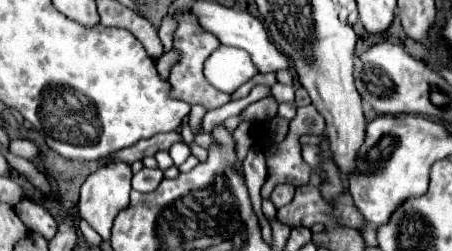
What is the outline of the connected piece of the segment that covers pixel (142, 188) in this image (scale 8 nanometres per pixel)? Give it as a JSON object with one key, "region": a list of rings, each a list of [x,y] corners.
{"region":[[[143,168],[139,170],[135,176],[133,176],[133,190],[137,192],[153,192],[159,182],[163,180],[163,172],[157,168],[157,170],[149,170],[149,168]]]}

